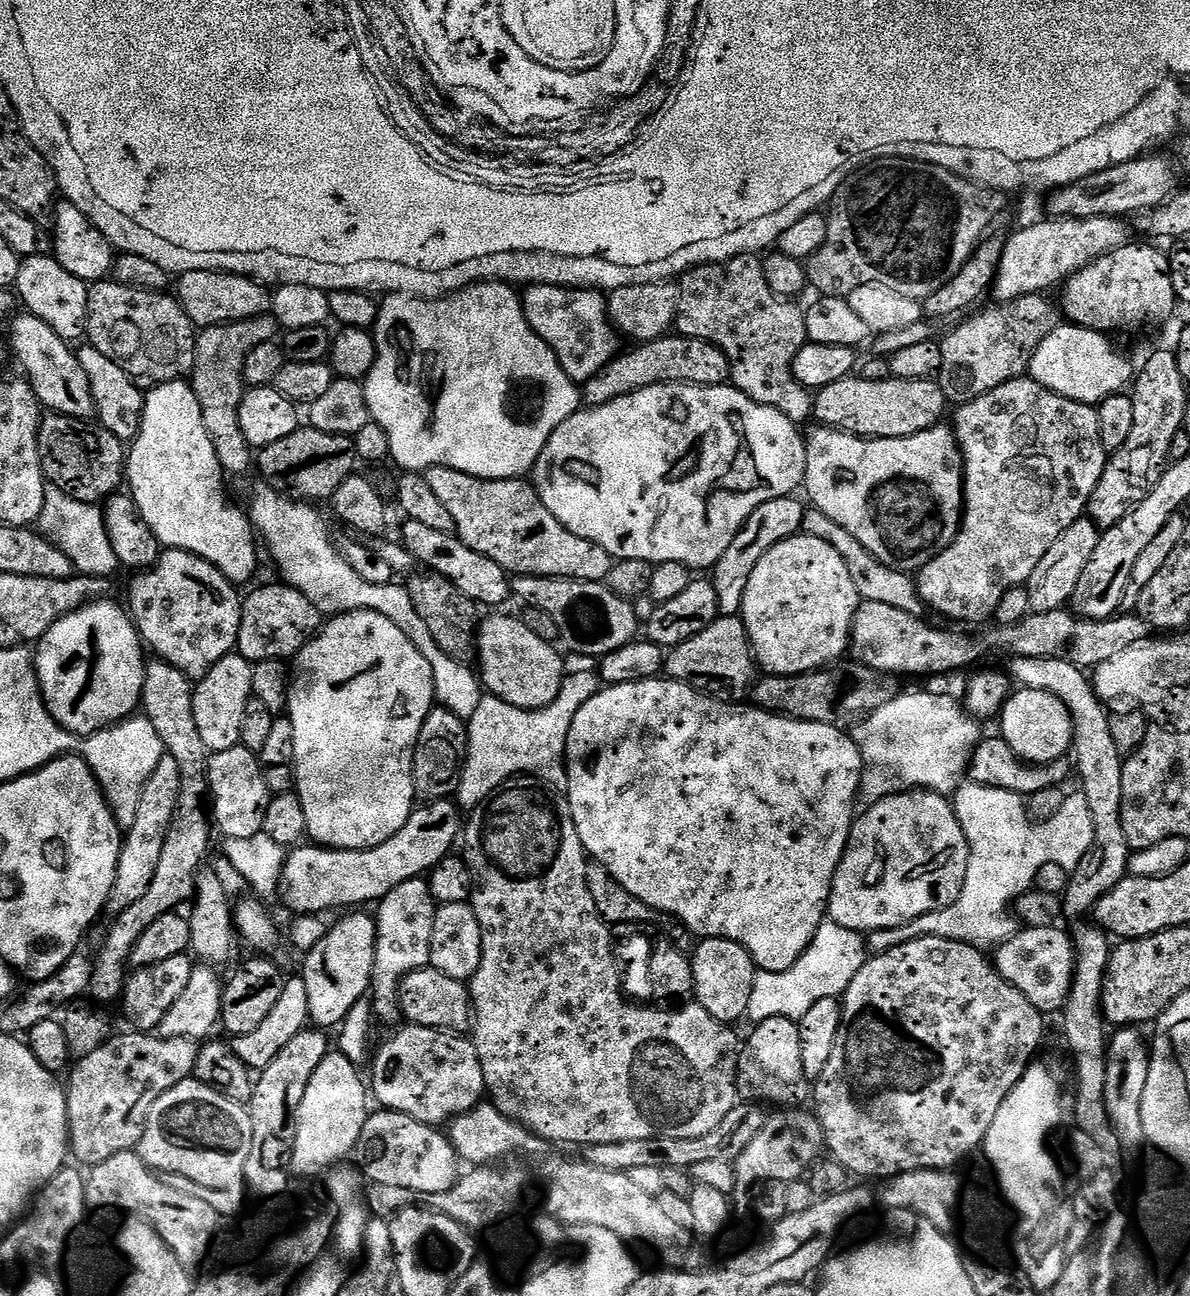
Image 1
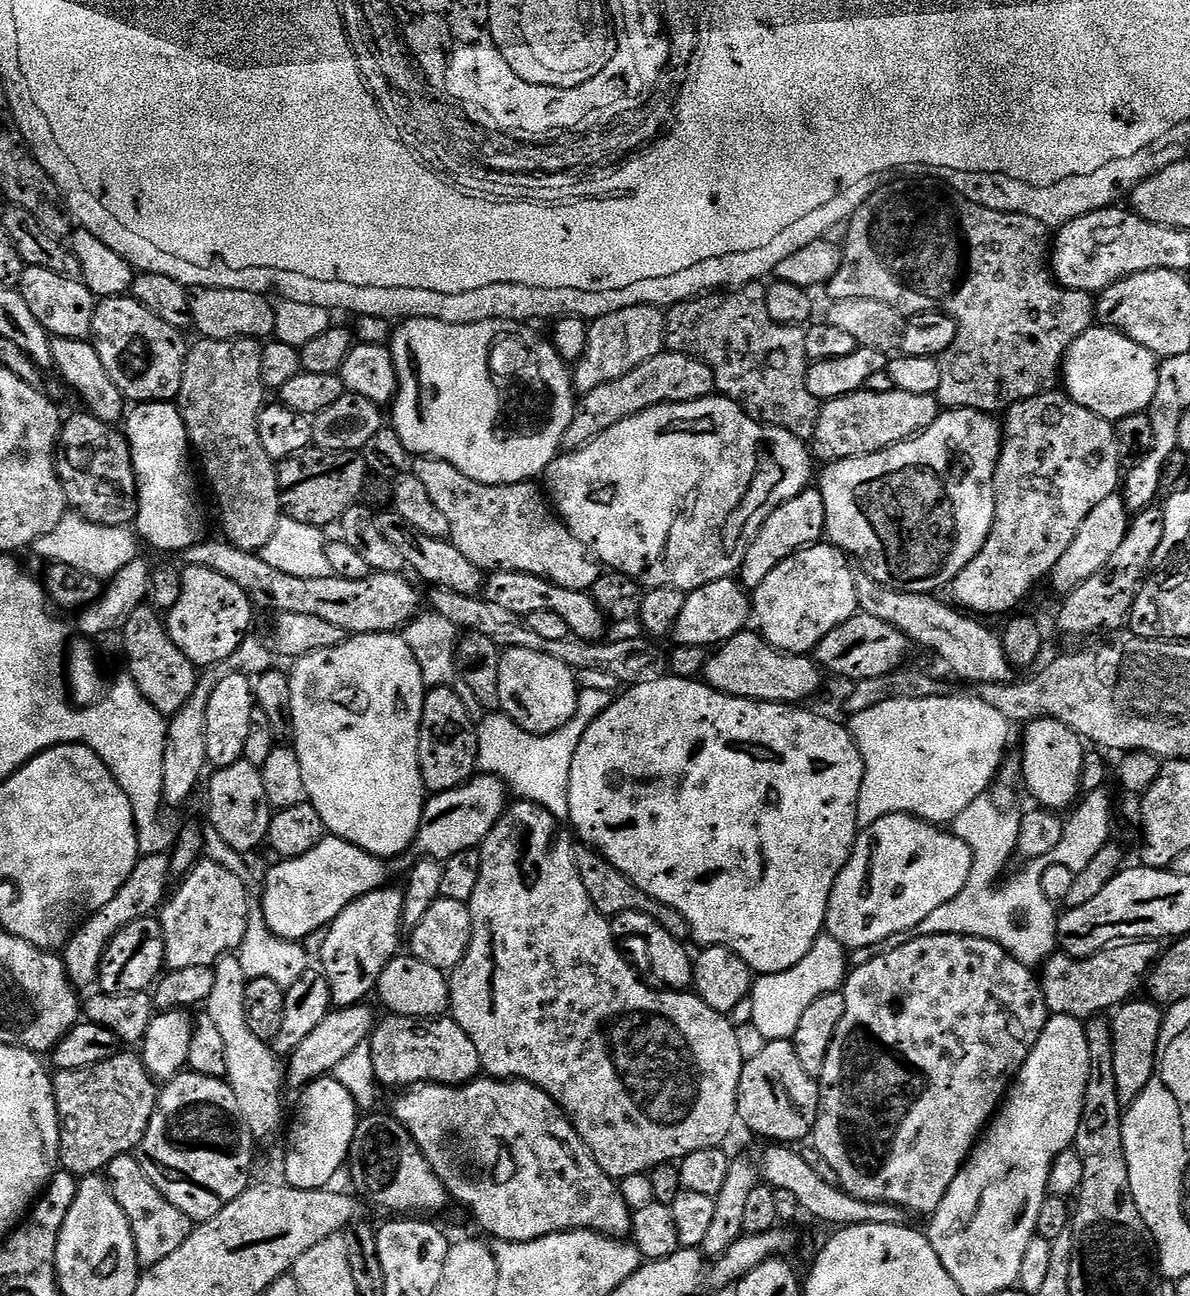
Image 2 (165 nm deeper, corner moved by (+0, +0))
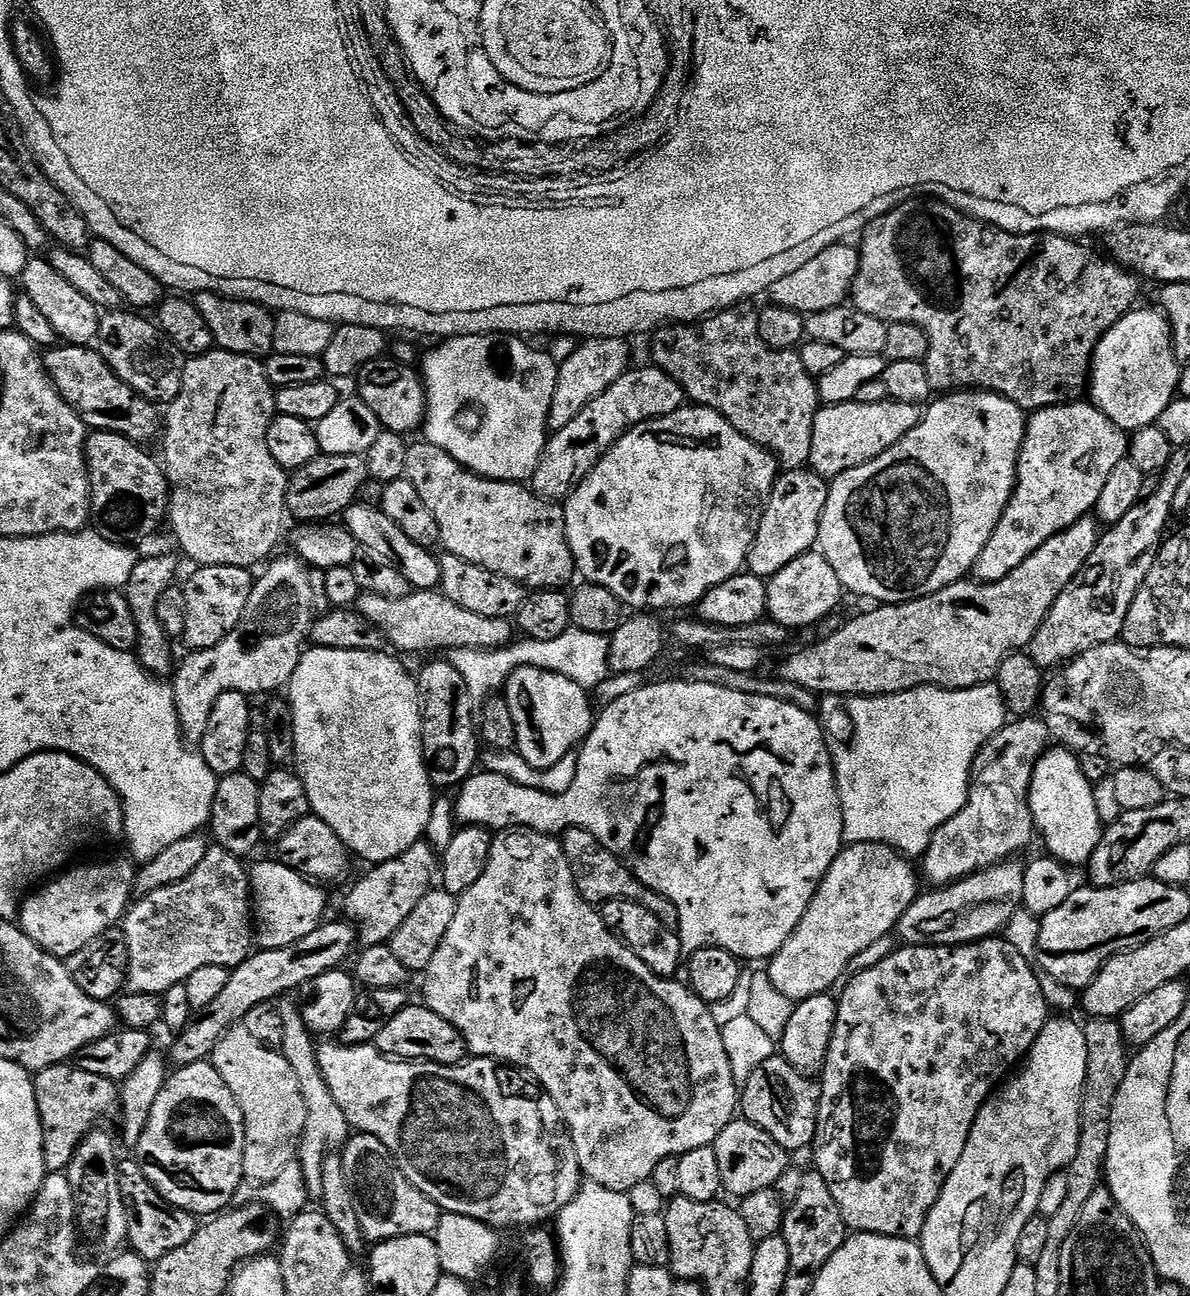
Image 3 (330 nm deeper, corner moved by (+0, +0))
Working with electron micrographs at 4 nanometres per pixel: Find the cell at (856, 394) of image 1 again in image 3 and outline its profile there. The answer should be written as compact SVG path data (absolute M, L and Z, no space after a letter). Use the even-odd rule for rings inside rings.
M890 399L873 403L851 400L845 404L825 404L814 418L814 438L810 442L808 464L812 471L817 472L822 479L831 482L836 477L846 474L846 470L854 470L882 454L886 454L886 450L890 450L890 446L902 442L902 438L906 438L906 434L910 434L910 430L914 430L914 426L918 426L924 420L924 414L925 409L919 404Z

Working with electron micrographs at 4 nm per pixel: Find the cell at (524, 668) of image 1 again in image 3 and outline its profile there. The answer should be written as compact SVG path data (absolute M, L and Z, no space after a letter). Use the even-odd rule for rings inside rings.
M534 666L519 668L510 674L502 695L508 701L510 714L514 714L516 748L530 766L549 768L562 762L562 758L577 751L592 732L594 711L588 701L589 693L562 674Z

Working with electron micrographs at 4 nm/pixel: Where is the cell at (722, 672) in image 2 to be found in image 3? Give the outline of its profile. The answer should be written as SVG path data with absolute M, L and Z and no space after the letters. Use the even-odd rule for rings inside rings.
M1086 515L1074 526L1054 534L1054 538L1050 538L1050 542L1038 546L1038 550L1034 550L1034 554L1030 554L1030 558L1026 558L1026 562L1022 562L1022 566L1010 570L1010 574L996 584L985 584L972 578L965 578L956 581L955 584L946 586L942 590L938 590L934 594L923 596L917 600L907 600L901 604L880 604L873 607L876 608L873 612L864 612L861 616L846 621L833 636L826 637L817 648L808 648L805 652L798 652L794 656L786 657L780 664L779 679L794 682L798 686L806 686L806 690L810 690L820 698L830 696L893 696L899 692L909 692L915 688L931 688L933 686L949 688L957 692L958 690L977 688L983 684L993 683L1004 659L1014 652L1027 649L1028 644L1034 638L1034 634L1038 634L1042 622L1046 622L1046 614L1050 614L1054 602L1058 602L1058 594L1062 594L1062 590L1066 590L1066 586L1070 586L1070 582L1074 582L1074 578L1084 569L1090 554L1094 554L1094 546L1098 546L1101 535L1101 525L1091 515Z

